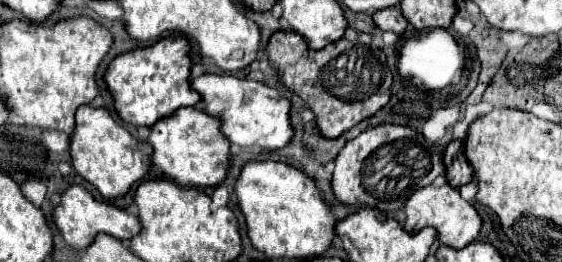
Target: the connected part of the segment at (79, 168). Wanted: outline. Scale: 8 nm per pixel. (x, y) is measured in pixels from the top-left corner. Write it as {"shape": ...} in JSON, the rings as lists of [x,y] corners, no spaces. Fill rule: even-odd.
{"shape":[[[84,104],[76,112],[76,128],[70,136],[70,158],[74,170],[88,180],[106,200],[124,196],[130,186],[144,176],[150,166],[150,148],[132,138],[104,108]]]}

